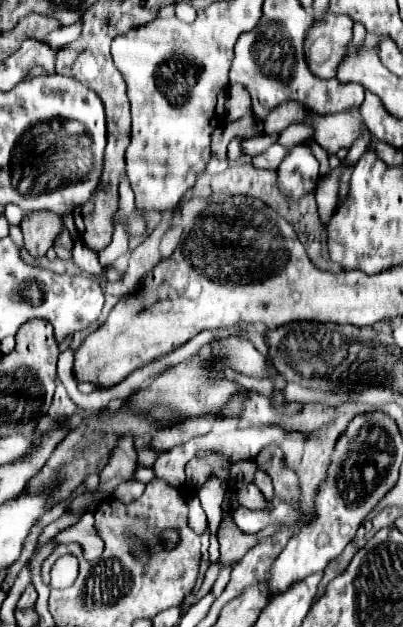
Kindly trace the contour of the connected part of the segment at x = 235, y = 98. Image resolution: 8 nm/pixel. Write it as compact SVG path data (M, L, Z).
M229 85L225 111L227 111L227 119L229 121L241 119L247 113L251 113L251 99L249 99L249 93L245 91L245 87L241 87L241 85Z

